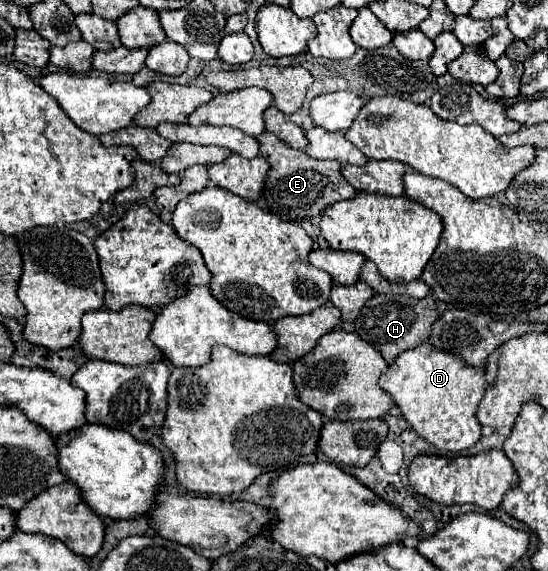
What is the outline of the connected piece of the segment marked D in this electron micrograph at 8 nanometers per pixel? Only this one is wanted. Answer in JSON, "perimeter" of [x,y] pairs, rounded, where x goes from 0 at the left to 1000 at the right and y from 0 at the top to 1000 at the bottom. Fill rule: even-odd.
{"perimeter":[[[783,601],[735,615],[710,650],[692,664],[692,674],[732,713],[735,730],[757,758],[812,793],[838,793],[863,783],[878,769],[878,744],[867,730],[870,709],[892,678],[885,650],[852,639],[819,615],[805,615]]]}

